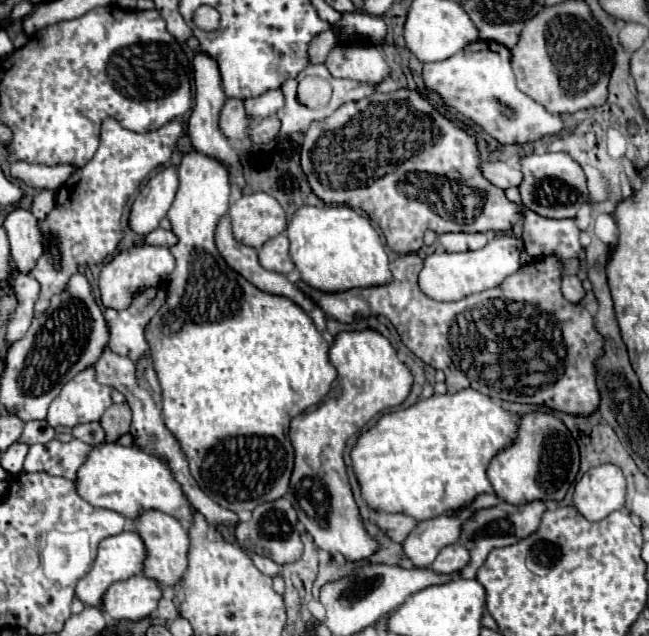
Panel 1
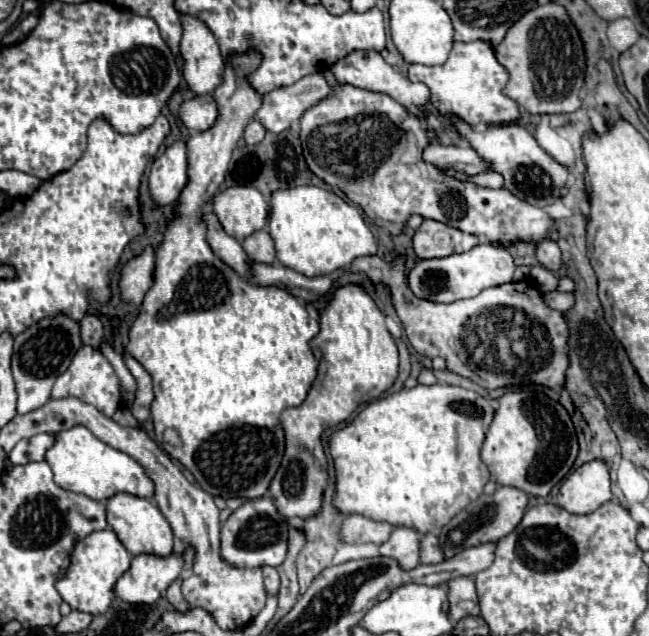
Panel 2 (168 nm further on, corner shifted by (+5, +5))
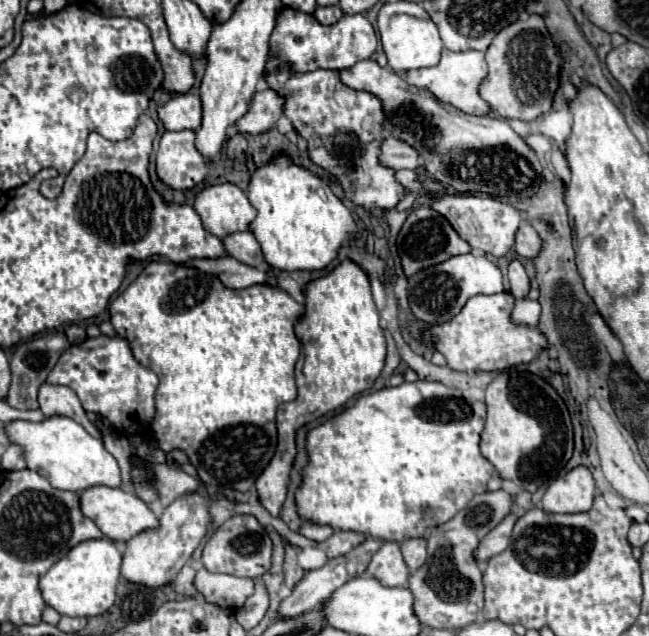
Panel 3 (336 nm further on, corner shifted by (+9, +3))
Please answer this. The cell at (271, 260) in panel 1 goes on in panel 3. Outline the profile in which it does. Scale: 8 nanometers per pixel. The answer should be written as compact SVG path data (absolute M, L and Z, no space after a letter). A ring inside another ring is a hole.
M250 230L234 232L234 234L226 236L224 238L224 246L226 246L226 252L232 258L236 258L238 262L242 262L242 264L248 264L248 266L264 264L264 256L262 256L260 244L258 244L256 236Z

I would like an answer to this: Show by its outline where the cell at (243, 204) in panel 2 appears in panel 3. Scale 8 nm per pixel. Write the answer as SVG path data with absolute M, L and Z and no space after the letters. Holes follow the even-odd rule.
M234 184L204 188L196 196L194 210L200 214L206 230L218 238L248 230L248 226L256 218L256 208L250 204L248 196Z

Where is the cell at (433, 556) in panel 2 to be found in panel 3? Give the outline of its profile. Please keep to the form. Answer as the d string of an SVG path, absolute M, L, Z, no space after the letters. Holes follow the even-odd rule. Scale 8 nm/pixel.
M410 538L402 542L402 554L408 568L414 572L426 562L426 540L424 538Z

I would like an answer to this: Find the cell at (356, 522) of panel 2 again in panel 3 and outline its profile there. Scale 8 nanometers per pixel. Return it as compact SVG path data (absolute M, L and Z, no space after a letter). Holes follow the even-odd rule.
M338 530L338 532L334 532L328 540L320 542L318 548L326 550L326 552L328 552L328 558L336 558L336 556L342 556L342 554L350 552L352 548L356 548L356 546L362 544L364 540L366 540L366 536L360 534L360 532Z

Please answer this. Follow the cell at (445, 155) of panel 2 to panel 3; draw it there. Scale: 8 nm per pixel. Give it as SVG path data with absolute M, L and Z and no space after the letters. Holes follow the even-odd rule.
M386 136L382 142L380 162L394 170L400 170L400 168L416 170L422 164L416 148L412 148L408 142L404 142L400 138L392 138L392 136Z

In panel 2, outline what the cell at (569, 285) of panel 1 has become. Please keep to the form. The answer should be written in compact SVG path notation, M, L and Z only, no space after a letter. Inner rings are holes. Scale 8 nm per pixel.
M554 240L538 242L534 254L536 254L536 260L548 270L558 270L562 266L562 254L560 254L560 248Z

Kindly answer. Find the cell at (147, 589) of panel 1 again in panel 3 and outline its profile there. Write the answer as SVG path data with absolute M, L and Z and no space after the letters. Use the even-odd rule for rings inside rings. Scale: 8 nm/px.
M184 494L174 500L160 518L160 528L144 530L126 544L122 562L122 578L132 584L144 584L148 588L160 588L170 584L182 570L202 536L210 528L210 506L200 494Z

